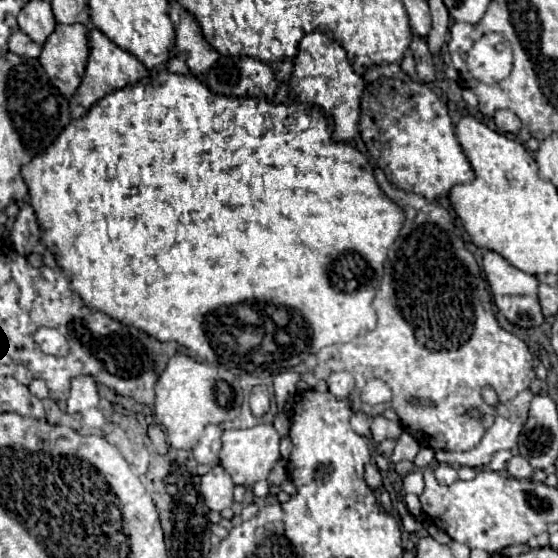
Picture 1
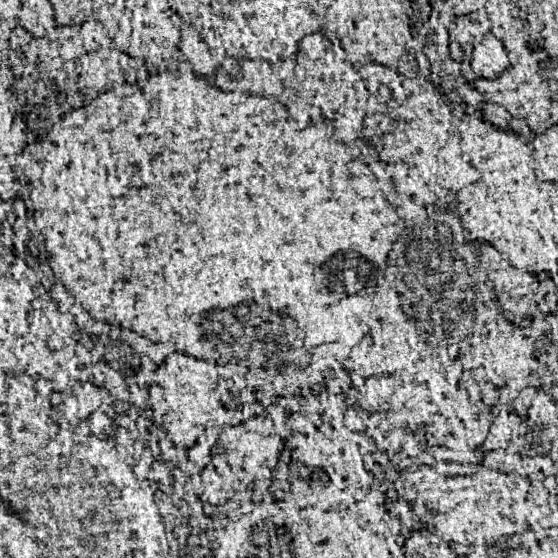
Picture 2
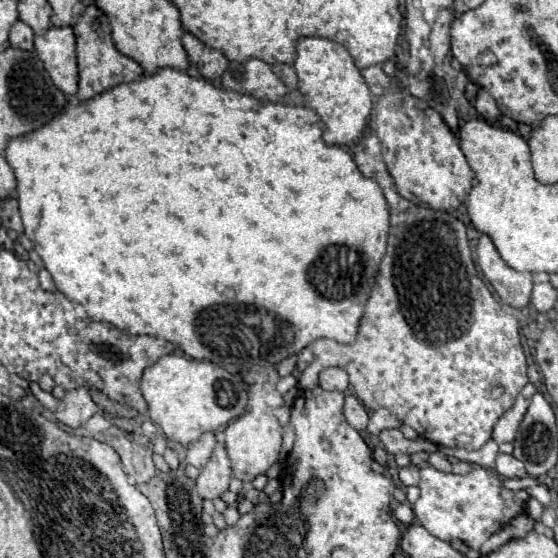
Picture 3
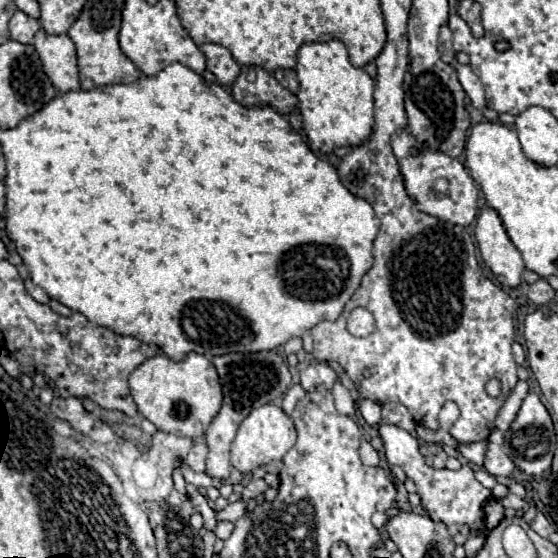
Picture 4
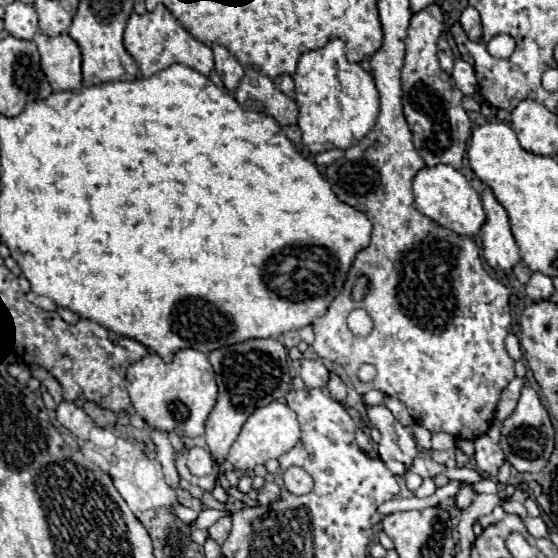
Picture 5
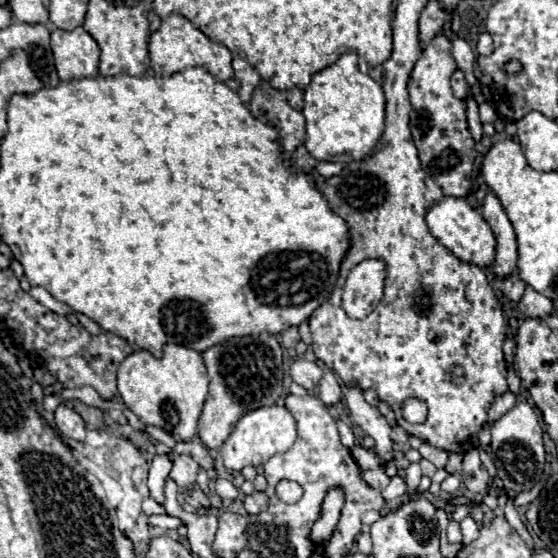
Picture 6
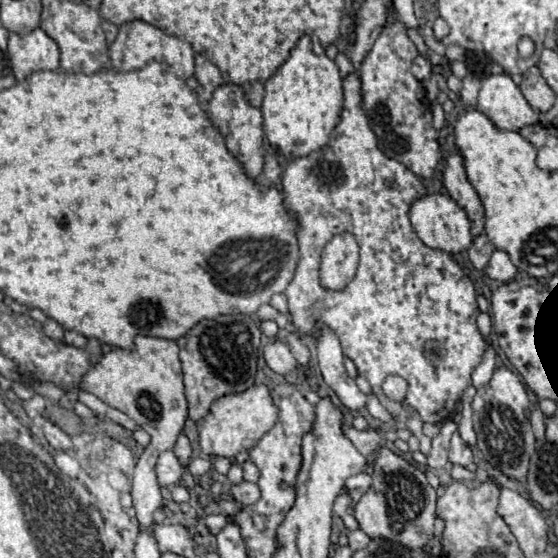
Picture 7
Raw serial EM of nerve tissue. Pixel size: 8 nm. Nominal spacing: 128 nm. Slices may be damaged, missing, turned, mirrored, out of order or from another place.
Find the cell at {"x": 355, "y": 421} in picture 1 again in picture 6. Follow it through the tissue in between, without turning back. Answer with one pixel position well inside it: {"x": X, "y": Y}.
{"x": 330, "y": 391}

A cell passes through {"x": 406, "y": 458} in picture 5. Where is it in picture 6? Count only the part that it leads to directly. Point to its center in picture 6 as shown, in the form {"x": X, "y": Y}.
{"x": 369, "y": 419}

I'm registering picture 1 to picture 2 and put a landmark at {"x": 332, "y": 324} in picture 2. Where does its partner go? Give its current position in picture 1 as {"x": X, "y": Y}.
{"x": 332, "y": 324}

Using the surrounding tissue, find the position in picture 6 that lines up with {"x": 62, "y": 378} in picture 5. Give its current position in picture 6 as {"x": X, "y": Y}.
{"x": 57, "y": 372}

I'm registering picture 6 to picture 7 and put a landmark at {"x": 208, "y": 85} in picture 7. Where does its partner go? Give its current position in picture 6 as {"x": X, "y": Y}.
{"x": 248, "y": 94}

